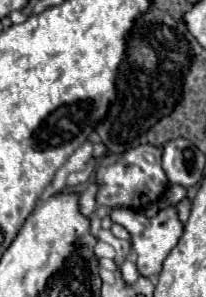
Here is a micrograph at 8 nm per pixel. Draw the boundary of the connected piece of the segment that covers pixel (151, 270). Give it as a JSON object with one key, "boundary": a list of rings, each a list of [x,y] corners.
{"boundary":[[[163,207],[155,217],[145,217],[145,215],[139,215],[131,209],[115,209],[111,213],[111,219],[115,223],[121,223],[129,233],[131,233],[131,241],[133,241],[133,251],[137,253],[137,259],[135,259],[135,265],[139,269],[139,273],[147,279],[155,279],[161,271],[161,265],[163,265],[163,259],[169,255],[171,247],[175,247],[175,243],[179,243],[181,235],[183,235],[183,223],[179,221],[177,217],[177,209],[175,207]]]}

